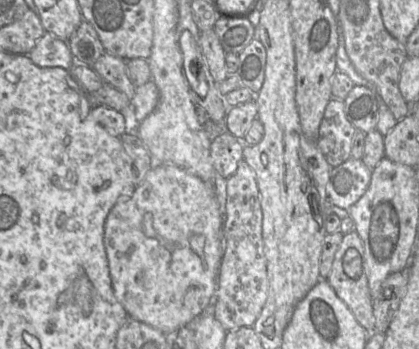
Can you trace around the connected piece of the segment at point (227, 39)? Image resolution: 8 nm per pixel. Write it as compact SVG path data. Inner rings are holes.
M221 17L213 27L225 51L240 53L254 38L255 26L249 18Z

